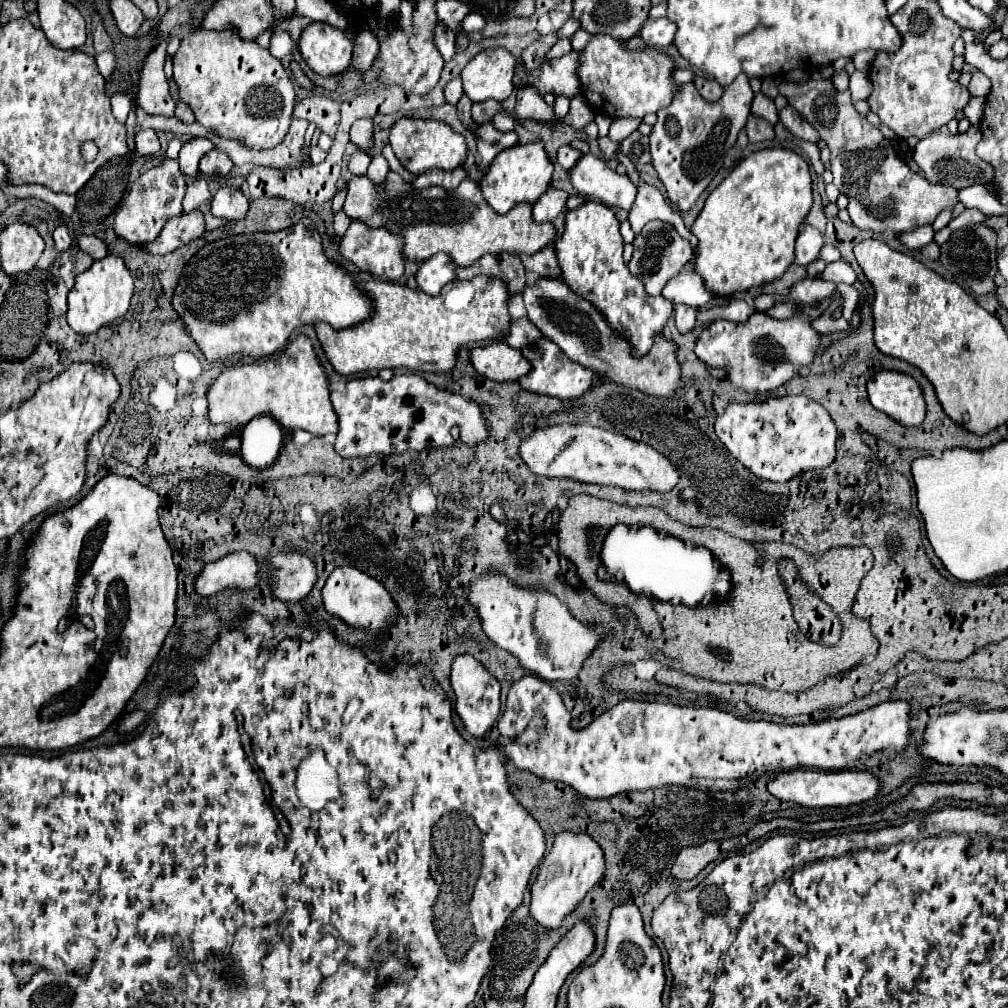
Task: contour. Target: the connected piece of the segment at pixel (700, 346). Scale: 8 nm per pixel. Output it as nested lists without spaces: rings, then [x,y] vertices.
[[[754,313],[744,323],[726,319],[708,325],[696,341],[694,353],[712,367],[724,367],[728,379],[746,391],[776,391],[796,373],[802,373],[818,353],[818,333],[812,329],[806,313],[796,319],[778,321],[766,313]]]

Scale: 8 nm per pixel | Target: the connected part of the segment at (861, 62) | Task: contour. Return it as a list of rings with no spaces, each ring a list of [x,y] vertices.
[[[866,49],[866,51],[858,51],[856,55],[854,55],[854,65],[856,65],[856,69],[858,71],[868,71],[870,69],[870,65],[872,65],[872,59],[874,59],[874,55],[876,55],[876,51],[874,49]]]

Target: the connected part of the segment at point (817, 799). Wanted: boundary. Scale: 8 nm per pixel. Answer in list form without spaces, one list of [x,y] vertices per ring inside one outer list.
[[[794,769],[784,771],[778,777],[768,781],[768,791],[778,797],[780,801],[792,801],[802,807],[838,807],[838,805],[852,805],[860,801],[872,799],[880,791],[880,779],[870,771],[808,771],[808,769]]]

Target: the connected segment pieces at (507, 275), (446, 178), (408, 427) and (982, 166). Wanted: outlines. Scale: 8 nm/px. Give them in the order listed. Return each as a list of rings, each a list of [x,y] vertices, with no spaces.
[[[492,253],[482,255],[476,263],[468,267],[456,267],[458,279],[474,279],[476,275],[496,277],[506,283],[510,295],[518,295],[524,289],[526,283],[526,269],[520,263],[518,255],[512,253]]]
[[[458,167],[458,169],[454,169],[454,171],[430,169],[430,171],[424,171],[422,175],[418,175],[414,183],[416,183],[418,187],[428,187],[428,185],[436,185],[436,183],[460,183],[462,179],[466,179],[464,167]]]
[[[416,373],[394,375],[390,381],[372,375],[352,379],[342,389],[330,391],[330,401],[340,423],[334,449],[342,457],[368,457],[372,453],[390,455],[404,451],[422,451],[426,447],[446,447],[456,443],[454,429],[458,429],[458,437],[470,445],[476,445],[486,439],[486,423],[480,405],[476,405],[472,399],[464,399],[462,395],[438,389]]]
[[[970,125],[970,129],[964,135],[948,135],[936,129],[928,137],[918,141],[918,145],[914,147],[914,161],[924,171],[924,177],[932,183],[948,183],[952,187],[968,187],[974,183],[990,185],[992,167],[988,167],[988,163],[976,157],[976,145],[980,143],[980,139],[982,135],[976,125]]]

